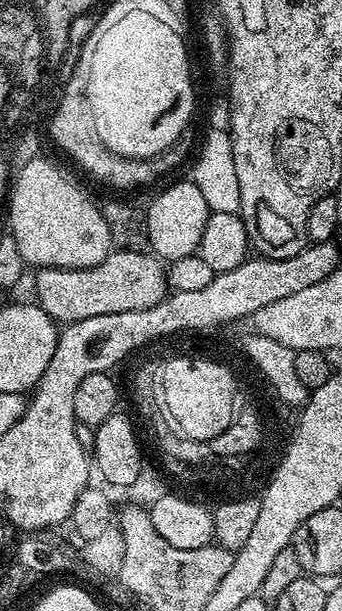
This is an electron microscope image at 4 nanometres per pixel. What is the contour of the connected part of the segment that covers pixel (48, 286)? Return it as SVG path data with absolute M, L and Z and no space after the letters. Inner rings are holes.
M117 249L90 269L37 269L36 304L58 323L91 319L91 315L115 315L119 311L143 311L155 307L170 292L164 264L152 252Z

